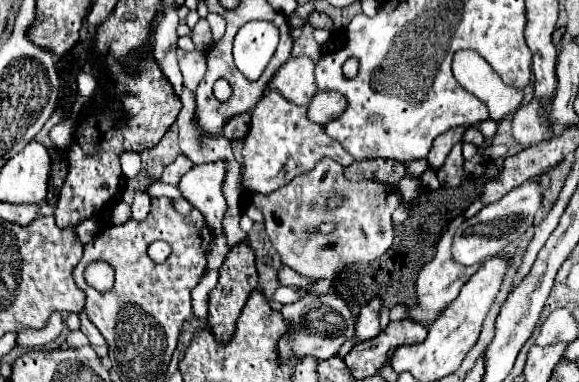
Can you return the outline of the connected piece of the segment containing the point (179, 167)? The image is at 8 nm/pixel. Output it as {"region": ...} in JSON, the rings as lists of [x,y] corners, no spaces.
{"region":[[[180,154],[180,158],[176,160],[176,162],[172,162],[170,166],[166,166],[164,168],[164,174],[162,174],[162,182],[164,184],[178,184],[180,182],[180,178],[192,168],[194,164],[190,164],[190,160],[184,156],[184,154]]]}

